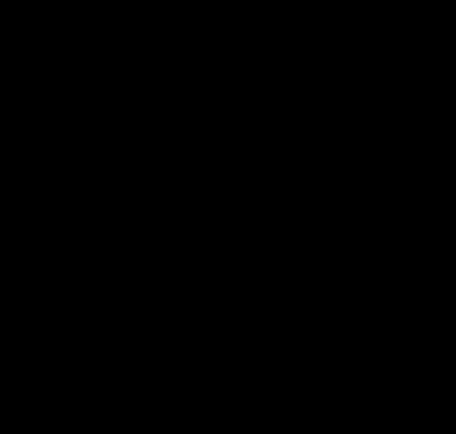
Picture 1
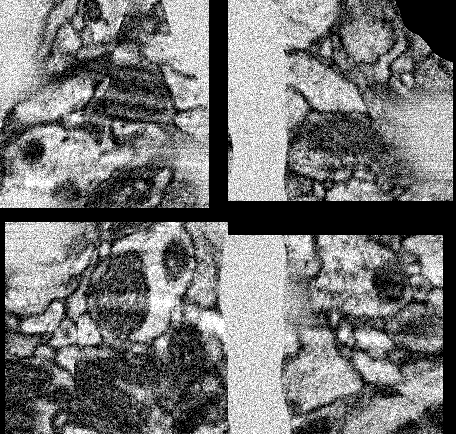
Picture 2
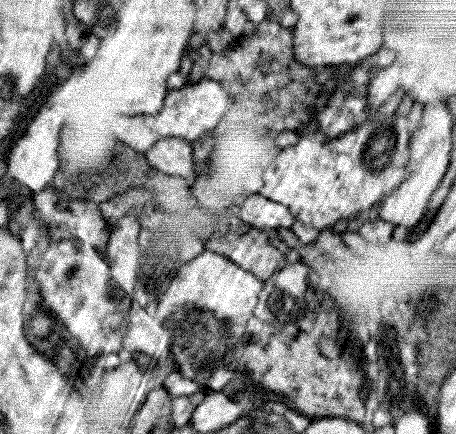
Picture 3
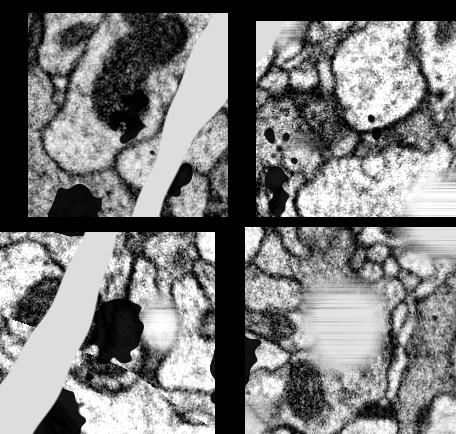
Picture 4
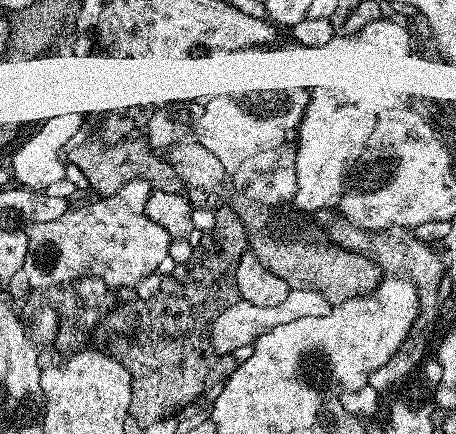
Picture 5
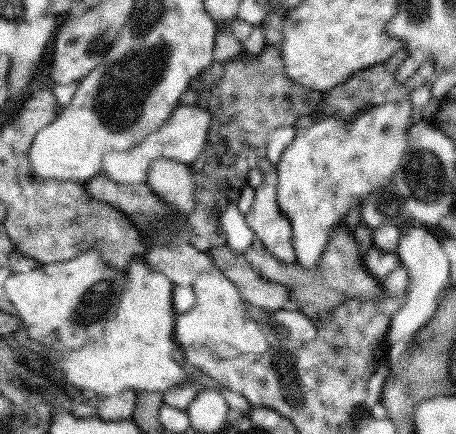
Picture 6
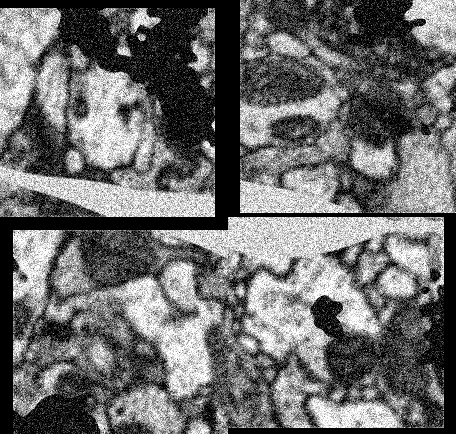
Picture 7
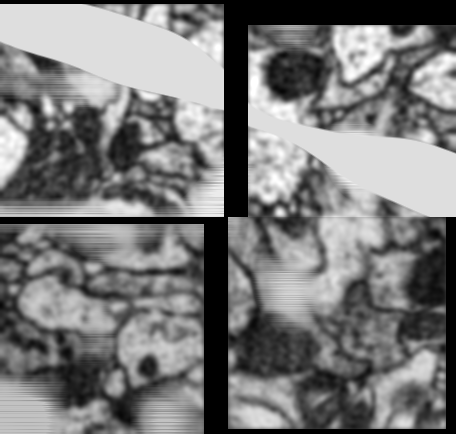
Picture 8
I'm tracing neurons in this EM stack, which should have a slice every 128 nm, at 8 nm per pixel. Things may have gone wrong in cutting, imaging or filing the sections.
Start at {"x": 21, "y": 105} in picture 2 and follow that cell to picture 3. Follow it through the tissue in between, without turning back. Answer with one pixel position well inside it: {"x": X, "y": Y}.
{"x": 130, "y": 73}

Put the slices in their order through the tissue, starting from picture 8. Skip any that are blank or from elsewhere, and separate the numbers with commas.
8, 7, 2, 3, 5, 6, 4

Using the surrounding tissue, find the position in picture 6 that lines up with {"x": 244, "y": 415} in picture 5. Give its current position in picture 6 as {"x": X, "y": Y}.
{"x": 182, "y": 23}

